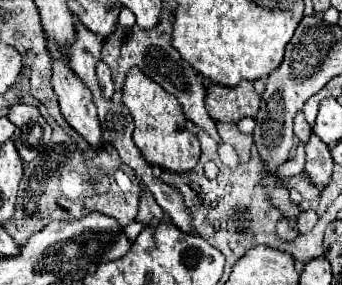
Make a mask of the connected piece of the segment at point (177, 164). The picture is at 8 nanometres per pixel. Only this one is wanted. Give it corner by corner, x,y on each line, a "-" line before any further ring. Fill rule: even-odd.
132,68
124,80
122,104
130,110
134,118
134,126
136,126
134,144
140,148
148,164
158,164
160,168
174,170
174,172
188,172
196,166
200,158
200,142
188,126
180,102
172,94
168,94
160,84
144,76
138,68

